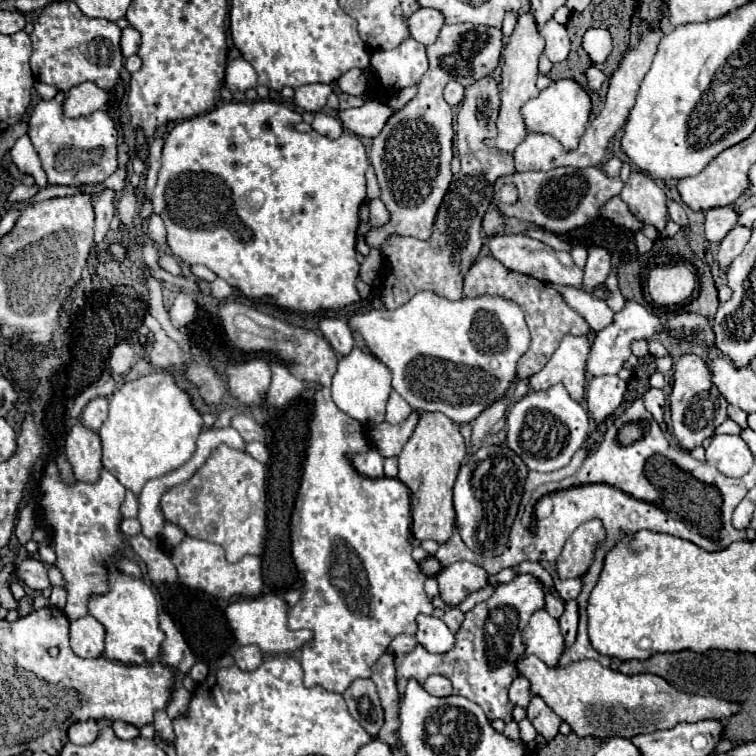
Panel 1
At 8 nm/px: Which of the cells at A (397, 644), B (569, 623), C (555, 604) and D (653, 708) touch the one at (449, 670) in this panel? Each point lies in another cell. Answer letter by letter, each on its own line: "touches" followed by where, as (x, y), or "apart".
A: touches (408, 652)
B: apart
C: touches (544, 599)
D: touches (515, 665)

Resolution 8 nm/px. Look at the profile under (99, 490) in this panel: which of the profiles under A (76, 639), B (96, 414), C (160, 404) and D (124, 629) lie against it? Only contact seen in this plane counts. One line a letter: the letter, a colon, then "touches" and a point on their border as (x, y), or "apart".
A: touches (79, 617)
B: apart
C: touches (116, 477)
D: touches (98, 593)

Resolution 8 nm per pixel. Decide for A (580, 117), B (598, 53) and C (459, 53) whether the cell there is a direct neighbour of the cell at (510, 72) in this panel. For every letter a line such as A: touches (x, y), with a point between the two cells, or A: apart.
A: touches (523, 115)
B: apart
C: touches (502, 50)

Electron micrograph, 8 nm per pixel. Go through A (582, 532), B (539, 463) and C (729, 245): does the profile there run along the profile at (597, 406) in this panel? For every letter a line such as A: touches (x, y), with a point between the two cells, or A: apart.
A: apart
B: touches (586, 409)
C: apart

